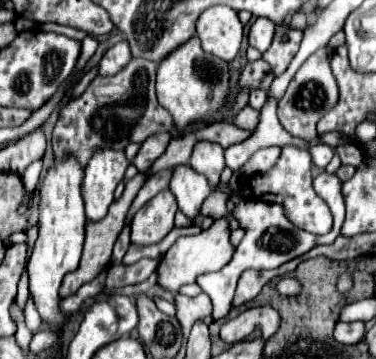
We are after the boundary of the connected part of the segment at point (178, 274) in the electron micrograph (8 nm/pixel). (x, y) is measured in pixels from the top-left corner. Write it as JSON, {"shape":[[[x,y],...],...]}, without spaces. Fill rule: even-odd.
{"shape":[[[229,216],[213,222],[210,228],[194,237],[178,237],[178,241],[166,251],[162,263],[158,267],[160,283],[170,291],[180,291],[182,285],[194,283],[194,277],[210,271],[220,271],[230,257],[234,255],[234,245],[230,243],[230,229],[228,228]]]}

